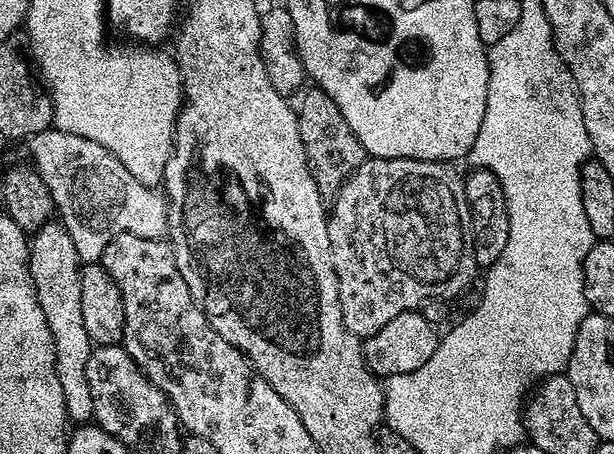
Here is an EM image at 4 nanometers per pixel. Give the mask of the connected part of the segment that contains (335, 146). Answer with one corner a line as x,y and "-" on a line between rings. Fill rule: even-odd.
311,86
302,96
303,101
297,104
297,115
307,165
317,182
319,193
325,198
334,198
341,190
343,181
348,180
363,165
365,153
357,134
349,130
341,110
337,110
337,102
333,102
333,98
325,94
325,90

